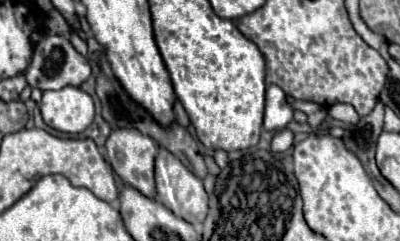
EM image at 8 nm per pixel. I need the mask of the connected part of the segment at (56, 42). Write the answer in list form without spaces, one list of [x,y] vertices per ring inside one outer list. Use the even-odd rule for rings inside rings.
[[[46,35],[36,47],[26,73],[32,89],[48,91],[62,87],[80,87],[90,77],[90,65],[62,35]]]

